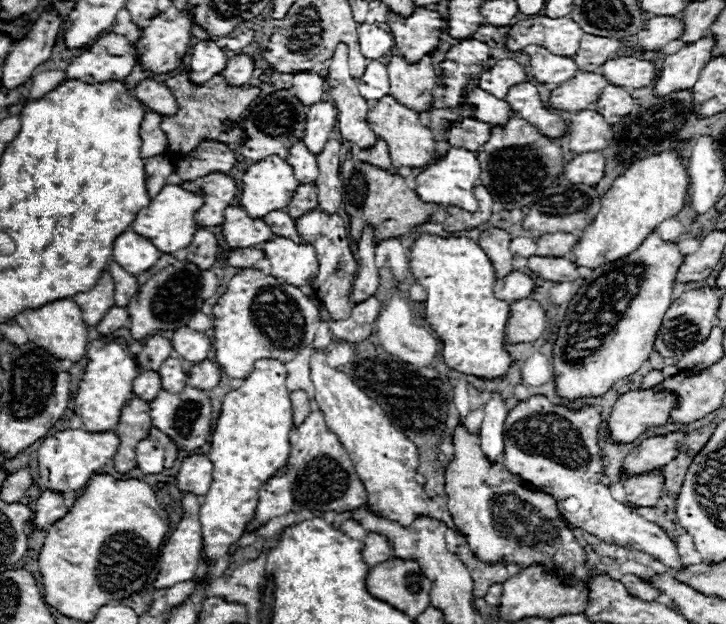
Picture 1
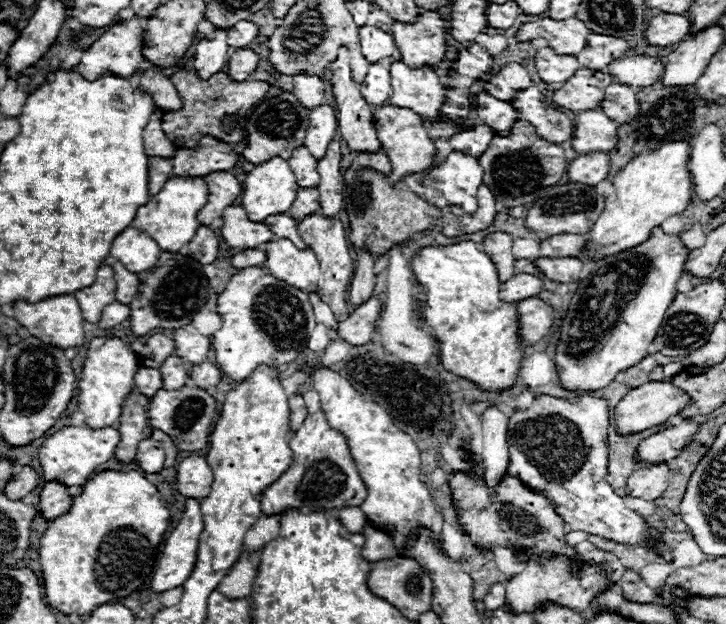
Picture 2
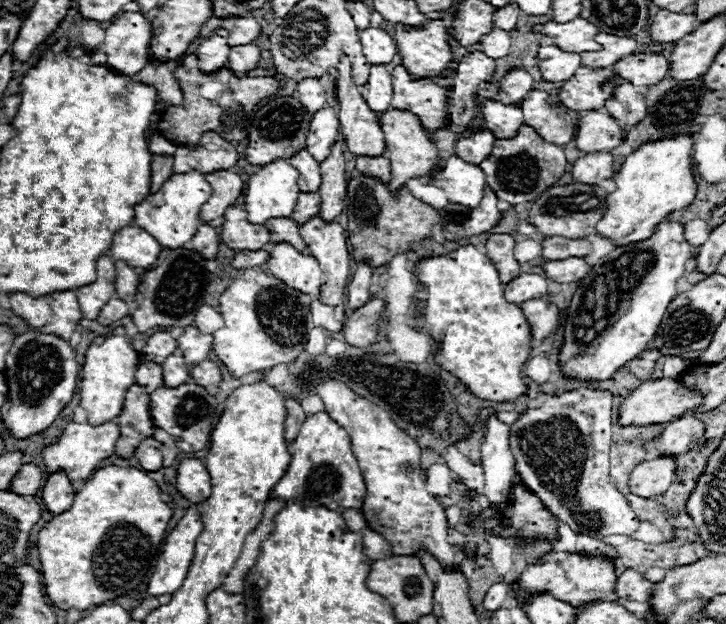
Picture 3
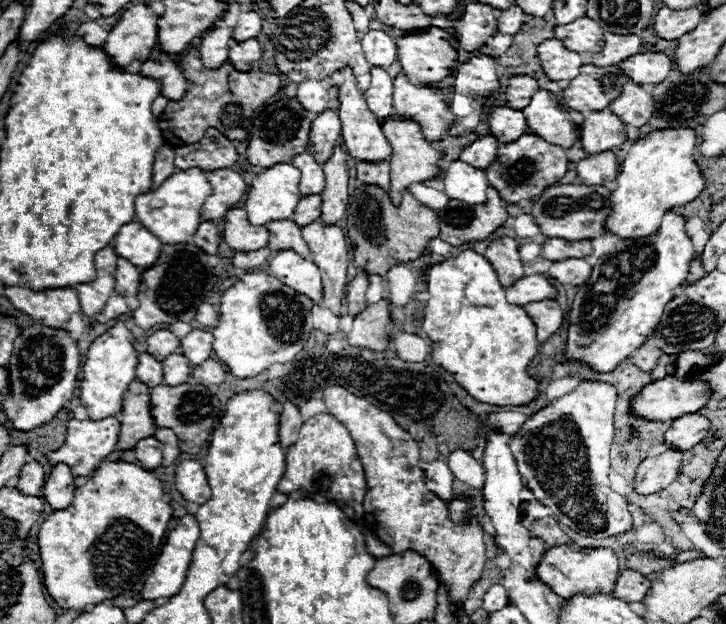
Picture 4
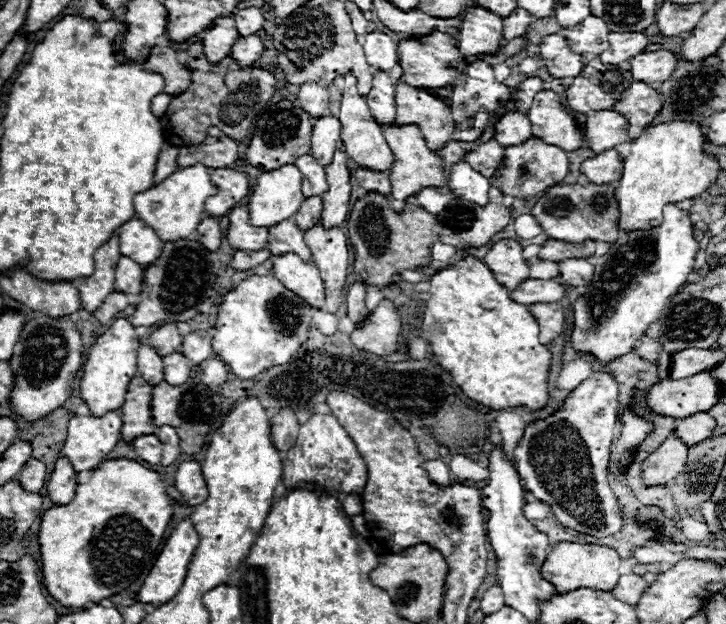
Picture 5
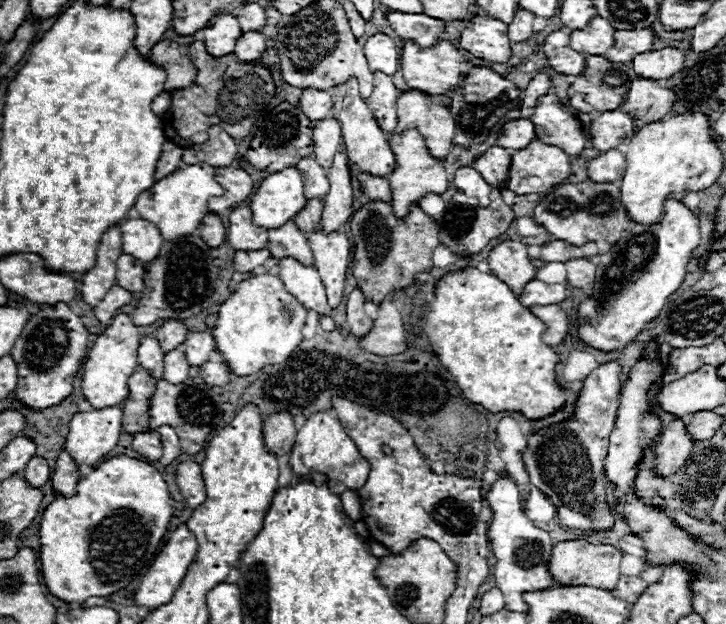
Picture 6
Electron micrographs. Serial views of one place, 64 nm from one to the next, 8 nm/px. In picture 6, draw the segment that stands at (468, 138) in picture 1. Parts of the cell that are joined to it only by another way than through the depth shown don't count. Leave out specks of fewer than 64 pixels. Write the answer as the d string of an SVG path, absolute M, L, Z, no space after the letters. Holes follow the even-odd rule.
M492 146L472 164L472 168L476 168L484 176L484 180L492 184L492 188L504 190L510 178L510 164L512 164L512 154L508 152L508 148Z

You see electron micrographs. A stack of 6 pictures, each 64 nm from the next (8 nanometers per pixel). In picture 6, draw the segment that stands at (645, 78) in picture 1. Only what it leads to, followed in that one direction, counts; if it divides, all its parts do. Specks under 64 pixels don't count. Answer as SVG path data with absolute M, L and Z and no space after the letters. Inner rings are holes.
M670 46L644 52L644 56L636 56L636 60L632 60L632 66L636 68L636 74L640 78L666 80L684 68L684 52Z

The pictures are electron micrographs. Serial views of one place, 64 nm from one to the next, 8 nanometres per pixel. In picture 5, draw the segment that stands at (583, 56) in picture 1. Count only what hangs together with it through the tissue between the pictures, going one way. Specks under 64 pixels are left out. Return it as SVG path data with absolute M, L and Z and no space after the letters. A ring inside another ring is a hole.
M610 32L610 48L600 54L604 64L620 64L628 58L642 54L648 46L648 38L642 32Z

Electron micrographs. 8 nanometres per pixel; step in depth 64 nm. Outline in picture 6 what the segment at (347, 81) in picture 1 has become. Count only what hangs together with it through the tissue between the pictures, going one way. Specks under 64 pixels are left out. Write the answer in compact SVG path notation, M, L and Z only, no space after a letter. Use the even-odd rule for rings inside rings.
M352 78L346 82L346 98L344 98L344 108L338 114L338 120L342 124L342 138L346 146L346 154L350 162L354 162L360 172L372 174L372 176L388 176L396 168L394 152L390 150L388 138L384 132L380 132L380 126L376 124L374 114L368 110L366 102L358 94L358 82Z

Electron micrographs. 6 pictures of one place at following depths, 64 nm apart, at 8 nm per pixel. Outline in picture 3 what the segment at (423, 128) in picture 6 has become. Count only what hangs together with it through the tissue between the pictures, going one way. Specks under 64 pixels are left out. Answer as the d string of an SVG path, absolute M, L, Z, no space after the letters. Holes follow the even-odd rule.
M404 66L394 68L392 86L392 108L416 114L428 136L450 124L446 90L442 86L432 80L412 80Z

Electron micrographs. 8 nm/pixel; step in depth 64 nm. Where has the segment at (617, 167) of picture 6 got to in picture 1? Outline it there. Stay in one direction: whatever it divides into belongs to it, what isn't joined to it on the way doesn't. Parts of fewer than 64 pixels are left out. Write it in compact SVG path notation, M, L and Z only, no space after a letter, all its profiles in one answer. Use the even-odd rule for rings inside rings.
M588 152L586 156L574 156L566 168L564 178L572 184L596 186L606 172L606 160L600 152Z

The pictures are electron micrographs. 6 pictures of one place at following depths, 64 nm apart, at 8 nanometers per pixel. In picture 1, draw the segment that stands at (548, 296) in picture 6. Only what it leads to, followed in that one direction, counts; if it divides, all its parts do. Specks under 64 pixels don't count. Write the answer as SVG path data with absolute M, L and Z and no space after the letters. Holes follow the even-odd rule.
M514 270L508 278L502 278L496 282L494 292L496 292L496 298L500 298L500 300L516 302L516 300L528 298L534 292L534 288L536 288L536 284L528 274Z

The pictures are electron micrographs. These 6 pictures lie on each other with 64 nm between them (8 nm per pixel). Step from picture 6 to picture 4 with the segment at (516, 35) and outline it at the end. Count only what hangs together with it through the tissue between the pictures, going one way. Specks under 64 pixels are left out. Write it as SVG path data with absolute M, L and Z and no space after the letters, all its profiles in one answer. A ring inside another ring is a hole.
M518 6L508 8L508 12L502 12L500 14L500 32L514 36L522 28L522 16L524 12Z

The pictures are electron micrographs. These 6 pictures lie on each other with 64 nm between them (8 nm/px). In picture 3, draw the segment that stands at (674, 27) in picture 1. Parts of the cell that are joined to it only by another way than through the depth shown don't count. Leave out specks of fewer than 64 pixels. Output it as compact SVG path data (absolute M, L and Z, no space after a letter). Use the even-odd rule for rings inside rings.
M660 10L650 26L650 36L656 42L678 42L682 36L688 32L696 30L700 26L698 18L694 12L670 12L670 10Z

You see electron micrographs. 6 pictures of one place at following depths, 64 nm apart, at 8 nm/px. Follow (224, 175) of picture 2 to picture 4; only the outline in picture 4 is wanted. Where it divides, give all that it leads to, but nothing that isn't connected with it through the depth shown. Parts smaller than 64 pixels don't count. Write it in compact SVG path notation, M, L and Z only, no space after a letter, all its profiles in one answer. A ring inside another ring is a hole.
M228 168L208 172L208 182L212 184L214 192L208 196L202 208L202 216L206 220L220 220L230 210L230 206L234 206L244 196L248 188L244 178Z

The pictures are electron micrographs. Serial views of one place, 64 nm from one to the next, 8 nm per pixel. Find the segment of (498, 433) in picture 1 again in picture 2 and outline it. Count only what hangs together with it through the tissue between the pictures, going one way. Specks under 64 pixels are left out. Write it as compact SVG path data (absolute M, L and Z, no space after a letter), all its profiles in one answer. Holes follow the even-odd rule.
M490 406L482 416L482 464L484 482L496 488L508 472L508 416L496 406Z

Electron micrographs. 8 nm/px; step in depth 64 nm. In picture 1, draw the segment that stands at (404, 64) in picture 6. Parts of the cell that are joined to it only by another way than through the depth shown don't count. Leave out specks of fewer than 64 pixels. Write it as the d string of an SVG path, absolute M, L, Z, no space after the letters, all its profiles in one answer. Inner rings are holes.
M416 8L410 18L400 18L388 12L388 26L402 58L408 64L416 64L438 50L440 34L446 28L446 22L434 10Z

